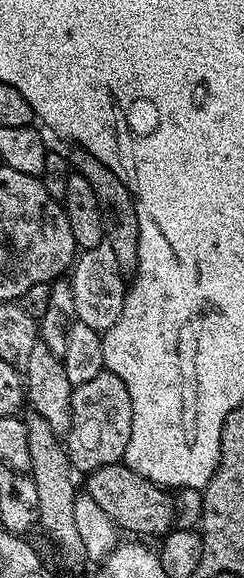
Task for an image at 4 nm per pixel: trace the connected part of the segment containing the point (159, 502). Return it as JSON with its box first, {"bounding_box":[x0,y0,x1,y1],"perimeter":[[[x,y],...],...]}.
{"bounding_box":[84,462,174,538],"perimeter":[[[119,462],[109,464],[108,466],[98,467],[97,470],[90,472],[86,477],[86,486],[84,484],[85,493],[95,500],[98,506],[106,512],[107,516],[123,531],[128,530],[138,536],[138,538],[146,538],[142,536],[155,536],[160,538],[173,529],[174,523],[174,504],[167,491],[153,480],[148,480],[142,475],[136,474],[134,470],[126,466],[125,463]]]}

